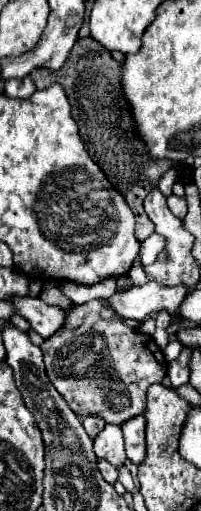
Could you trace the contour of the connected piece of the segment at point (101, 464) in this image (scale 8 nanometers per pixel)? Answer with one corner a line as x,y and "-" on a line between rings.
100,459
100,461
98,461
98,469
100,469
102,477
104,477
110,485
114,485
114,483
118,481
118,469
116,469
116,467
112,467
108,461

